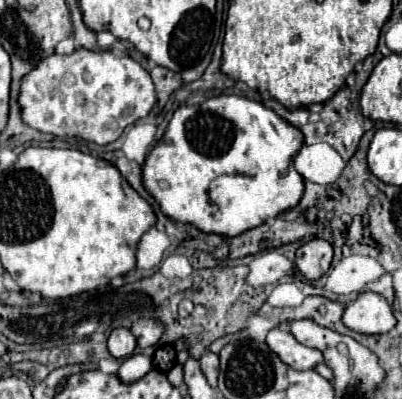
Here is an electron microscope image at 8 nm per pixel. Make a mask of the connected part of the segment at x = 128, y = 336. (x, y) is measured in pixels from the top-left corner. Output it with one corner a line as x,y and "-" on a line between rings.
116,328
108,336
108,352
114,358
128,358
136,350
136,338
128,328

